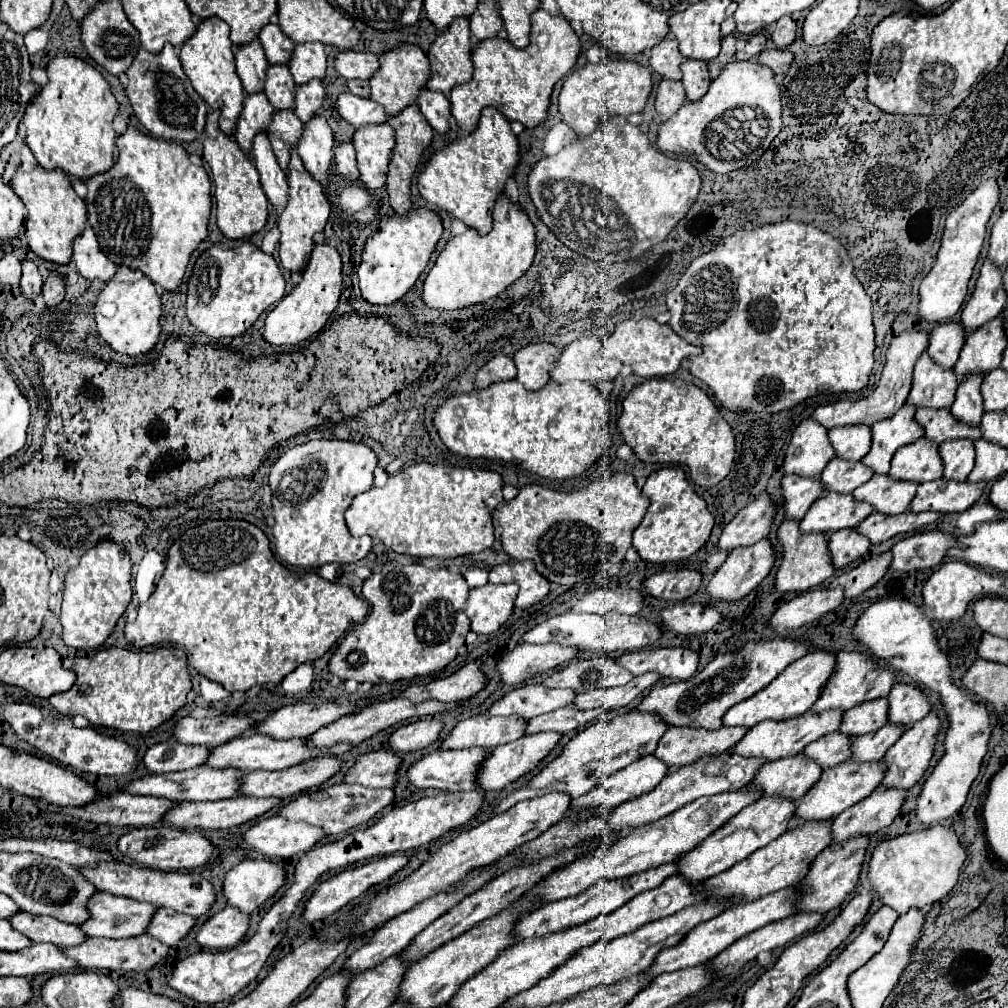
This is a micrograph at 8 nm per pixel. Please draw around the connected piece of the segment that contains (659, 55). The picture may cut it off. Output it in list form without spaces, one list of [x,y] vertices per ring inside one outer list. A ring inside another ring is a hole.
[[[666,36],[658,46],[650,50],[650,68],[656,70],[664,78],[680,80],[680,64],[684,62],[680,50],[678,50],[678,40],[674,36]]]

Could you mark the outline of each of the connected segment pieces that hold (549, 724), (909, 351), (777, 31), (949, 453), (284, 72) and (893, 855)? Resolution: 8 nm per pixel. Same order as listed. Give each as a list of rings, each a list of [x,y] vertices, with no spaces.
[[[564,706],[560,710],[554,710],[554,712],[548,712],[548,714],[532,718],[526,724],[524,734],[530,736],[534,732],[546,732],[546,730],[552,730],[552,732],[558,732],[558,734],[566,734],[566,732],[572,732],[572,730],[578,730],[578,728],[590,724],[602,712],[606,712],[606,710],[602,710],[602,708],[596,708],[596,710],[574,710],[572,706]]]
[[[910,330],[910,332],[902,332],[900,336],[896,336],[890,342],[890,348],[886,352],[886,366],[884,366],[884,376],[880,378],[878,388],[868,396],[868,398],[860,398],[860,400],[840,400],[834,404],[826,404],[820,406],[812,412],[812,420],[818,420],[818,424],[822,424],[826,430],[834,428],[834,426],[872,426],[874,422],[880,422],[882,418],[890,418],[898,408],[902,408],[908,392],[910,392],[910,378],[912,378],[912,366],[916,364],[916,360],[920,358],[920,354],[926,350],[928,346],[928,332],[926,330]]]
[[[782,16],[776,24],[774,24],[774,30],[770,34],[772,42],[778,46],[778,48],[786,48],[794,42],[796,38],[796,22],[792,20],[792,16]]]
[[[950,440],[940,444],[940,458],[944,464],[944,480],[964,482],[974,468],[974,442]]]
[[[268,66],[264,92],[276,110],[294,108],[294,86],[288,66]]]
[[[930,826],[926,830],[902,834],[880,842],[868,864],[868,880],[882,904],[906,914],[910,908],[924,908],[942,900],[958,882],[966,852],[958,836],[948,826]]]

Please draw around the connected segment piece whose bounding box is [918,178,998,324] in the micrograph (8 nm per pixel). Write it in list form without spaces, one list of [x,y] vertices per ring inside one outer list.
[[[996,180],[982,182],[952,214],[946,218],[946,226],[942,232],[940,250],[936,254],[936,262],[932,270],[926,274],[926,278],[920,282],[920,304],[918,304],[918,316],[928,324],[944,324],[948,322],[962,306],[966,292],[968,292],[968,280],[972,278],[972,270],[976,266],[978,254],[982,250],[984,234],[988,218],[998,202],[998,184]]]

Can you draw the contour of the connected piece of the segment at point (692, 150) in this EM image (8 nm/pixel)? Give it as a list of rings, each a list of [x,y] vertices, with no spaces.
[[[750,60],[730,62],[730,66],[710,82],[708,92],[700,100],[683,104],[674,116],[660,124],[656,144],[662,152],[692,156],[708,170],[726,174],[752,164],[768,150],[782,126],[780,112],[778,84],[768,66]]]

